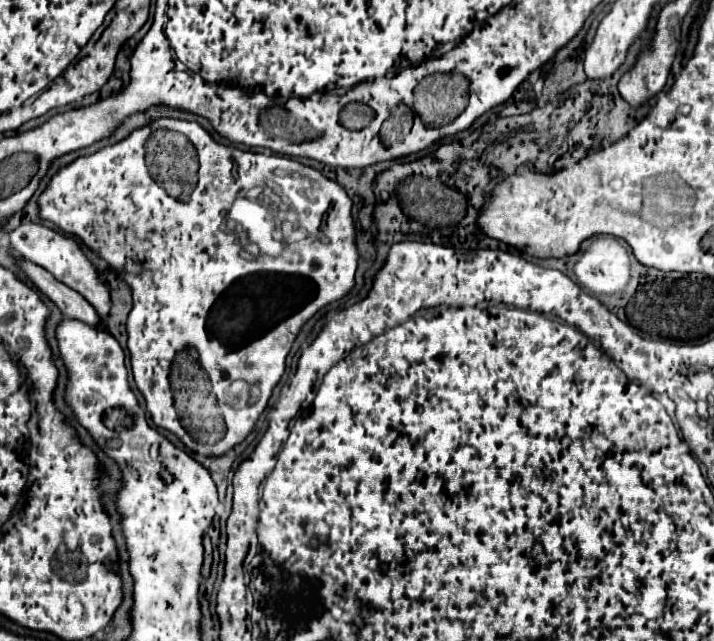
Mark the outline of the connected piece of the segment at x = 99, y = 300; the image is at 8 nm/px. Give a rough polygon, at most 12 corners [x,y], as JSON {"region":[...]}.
{"region":[[40,223],[10,233],[12,247],[110,313],[110,289],[80,245]]}

